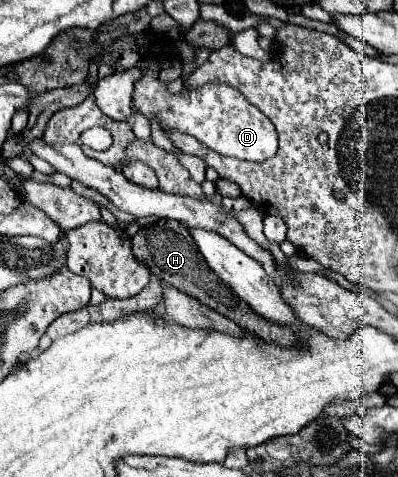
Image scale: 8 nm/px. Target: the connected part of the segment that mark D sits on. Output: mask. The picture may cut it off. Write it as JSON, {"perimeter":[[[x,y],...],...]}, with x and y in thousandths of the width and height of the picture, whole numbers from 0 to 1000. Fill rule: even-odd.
{"perimeter":[[[357,147],[362,159],[337,184],[337,226],[352,226],[372,247],[397,243],[402,264],[452,273],[462,281],[492,285],[518,306],[538,306],[543,319],[568,327],[593,327],[608,335],[673,335],[693,323],[698,289],[678,252],[598,189],[563,176],[523,176],[513,184],[452,197],[422,197],[417,180],[392,172],[392,151]]]}

